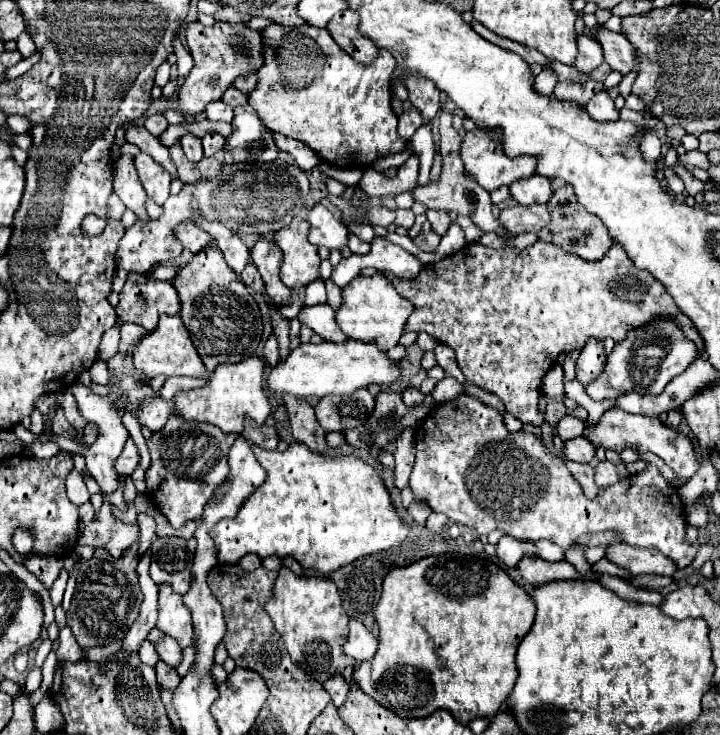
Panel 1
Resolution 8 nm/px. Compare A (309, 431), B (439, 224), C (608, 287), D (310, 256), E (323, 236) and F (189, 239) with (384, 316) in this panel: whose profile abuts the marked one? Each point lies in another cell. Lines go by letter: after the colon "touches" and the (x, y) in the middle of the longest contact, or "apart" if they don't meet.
A: apart
B: apart
C: touches (401, 296)
D: apart
E: apart
F: apart

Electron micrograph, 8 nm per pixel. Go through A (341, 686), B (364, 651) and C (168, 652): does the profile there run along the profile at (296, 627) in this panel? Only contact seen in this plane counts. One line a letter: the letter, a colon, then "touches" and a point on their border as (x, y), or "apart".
A: touches (331, 675)
B: touches (346, 641)
C: apart

